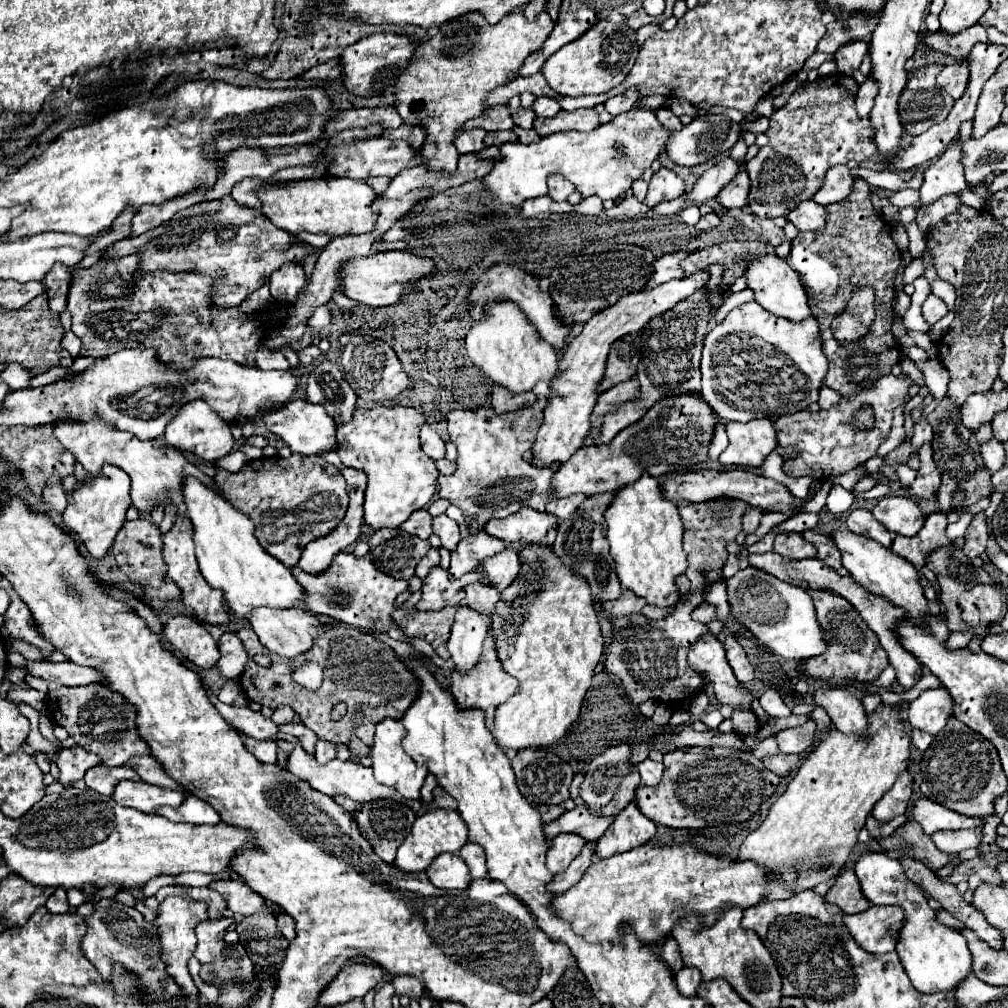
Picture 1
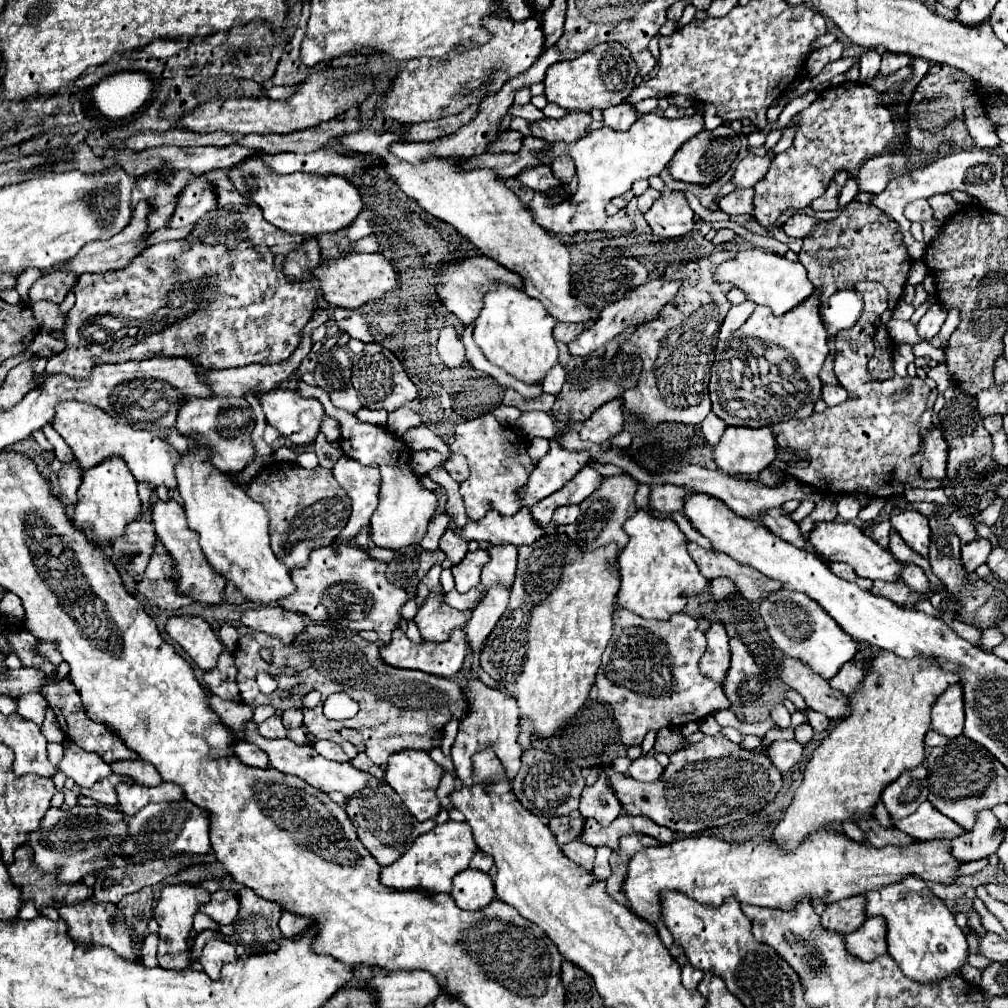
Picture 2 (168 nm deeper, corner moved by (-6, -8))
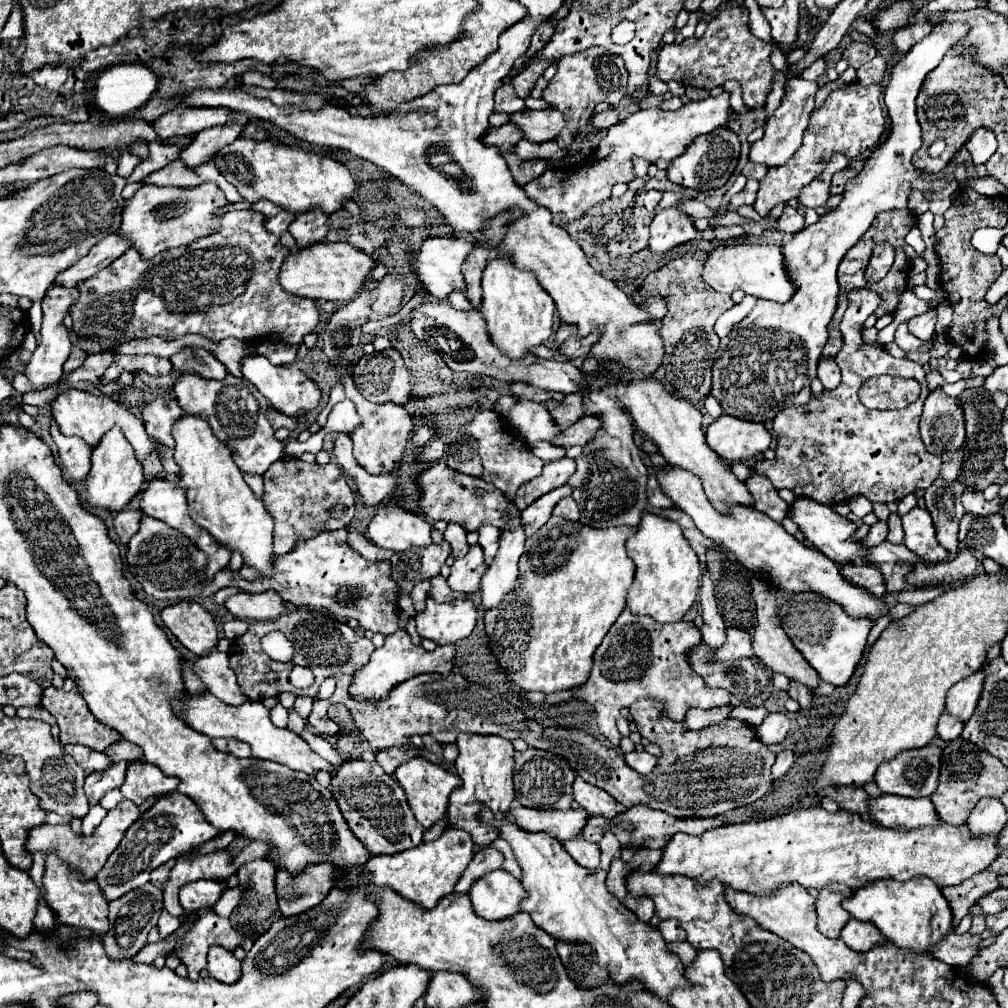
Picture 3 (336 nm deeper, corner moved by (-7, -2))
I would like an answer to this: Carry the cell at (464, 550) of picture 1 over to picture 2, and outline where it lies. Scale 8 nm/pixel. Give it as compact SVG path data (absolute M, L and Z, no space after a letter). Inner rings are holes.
M468 551L460 565L452 567L452 575L456 581L456 591L466 593L472 587L480 585L480 571L488 563L488 551Z

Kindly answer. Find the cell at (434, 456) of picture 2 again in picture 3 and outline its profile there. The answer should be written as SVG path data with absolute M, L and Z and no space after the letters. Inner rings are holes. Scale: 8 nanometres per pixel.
M431 441L429 445L425 445L423 449L421 449L421 453L419 453L419 457L421 457L421 461L425 461L425 463L435 463L435 461L439 461L441 457L443 457L443 451L445 449L445 443L443 441Z

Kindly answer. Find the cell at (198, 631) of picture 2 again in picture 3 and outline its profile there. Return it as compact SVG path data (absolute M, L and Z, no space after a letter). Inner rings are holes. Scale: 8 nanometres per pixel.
M181 601L165 607L161 621L177 641L197 657L211 653L217 645L217 625L209 611L197 601Z

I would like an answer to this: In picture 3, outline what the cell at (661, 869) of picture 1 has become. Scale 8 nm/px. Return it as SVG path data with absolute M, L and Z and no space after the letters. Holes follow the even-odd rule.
M809 807L779 817L709 829L697 837L677 833L663 849L663 857L653 871L661 875L681 873L703 885L711 879L719 879L733 889L759 895L773 893L783 883L821 889L837 881L855 891L877 879L909 881L919 875L945 887L959 885L985 871L1001 855L997 843L999 835L973 837L967 823L941 823L935 827L897 831L863 821L857 813L845 809L829 813L821 807Z

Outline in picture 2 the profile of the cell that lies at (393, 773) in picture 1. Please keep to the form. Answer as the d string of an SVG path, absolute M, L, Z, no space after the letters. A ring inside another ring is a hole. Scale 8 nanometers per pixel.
M396 751L390 755L388 759L388 769L386 769L386 783L396 789L396 793L400 795L400 799L406 803L408 811L418 819L418 821L426 821L426 819L434 819L440 811L440 801L436 797L436 787L442 779L444 771L440 765L436 765L428 751Z

